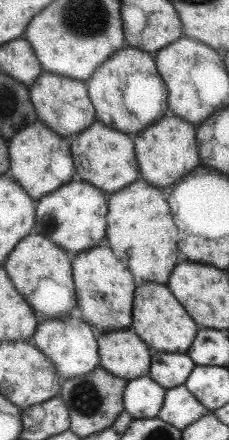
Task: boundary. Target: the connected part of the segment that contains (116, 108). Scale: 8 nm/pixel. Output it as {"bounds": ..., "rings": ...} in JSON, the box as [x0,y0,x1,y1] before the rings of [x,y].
{"bounds":[85,46,169,134],"rings":[[[124,46],[115,50],[95,68],[85,84],[96,121],[123,134],[142,132],[169,114],[167,88],[157,73],[152,54],[142,49]]]}

